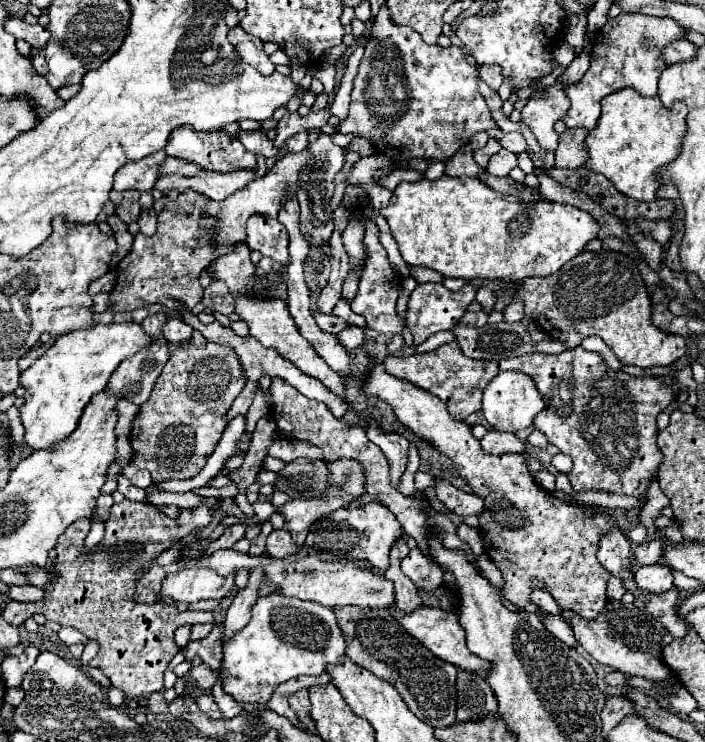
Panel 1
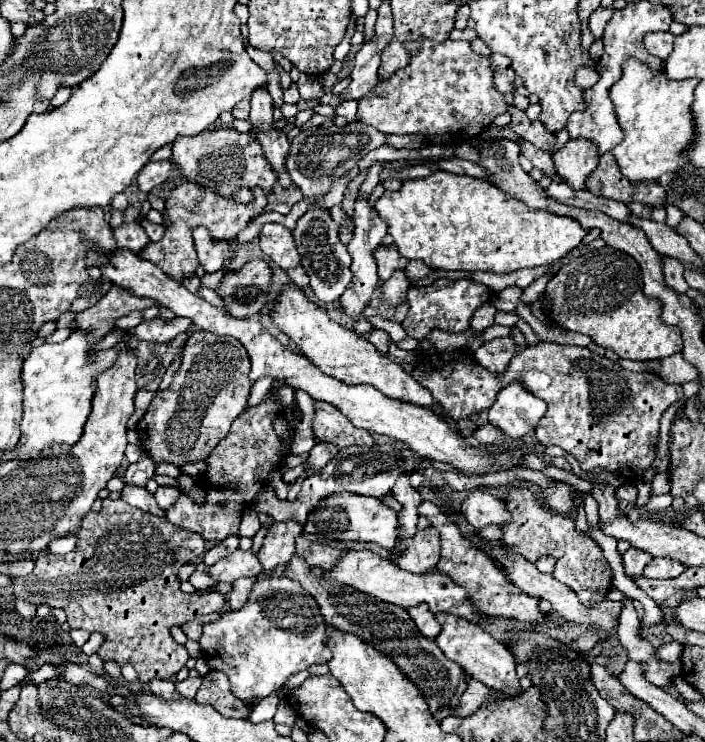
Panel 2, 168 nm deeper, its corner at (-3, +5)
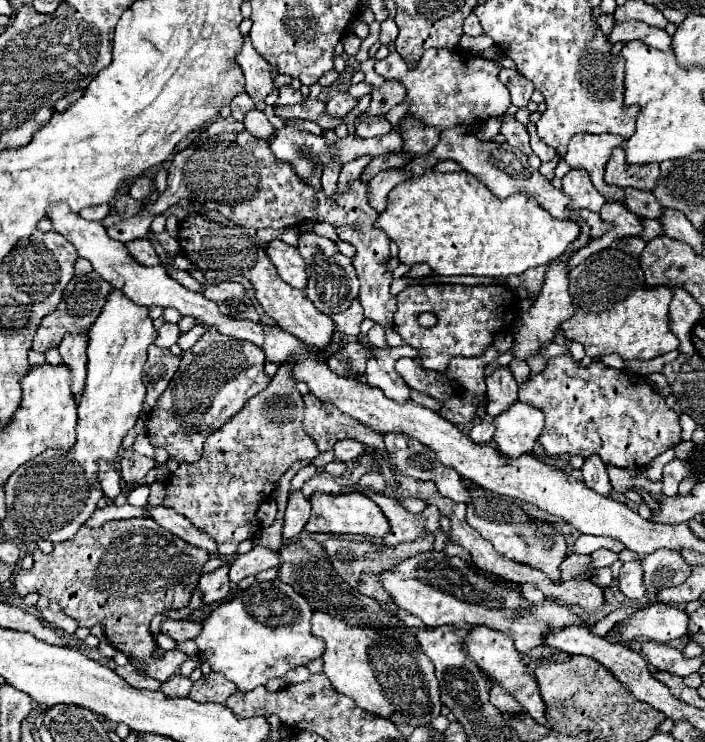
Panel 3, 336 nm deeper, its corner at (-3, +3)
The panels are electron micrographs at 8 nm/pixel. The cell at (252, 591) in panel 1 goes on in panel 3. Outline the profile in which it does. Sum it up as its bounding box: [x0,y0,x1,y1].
[283,490,311,540]

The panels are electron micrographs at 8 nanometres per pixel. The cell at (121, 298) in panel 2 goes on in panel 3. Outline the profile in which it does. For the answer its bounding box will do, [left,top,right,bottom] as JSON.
[59,336,87,402]

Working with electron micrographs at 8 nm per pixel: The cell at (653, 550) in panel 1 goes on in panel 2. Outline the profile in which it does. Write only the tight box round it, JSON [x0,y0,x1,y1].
[623,548,653,578]

